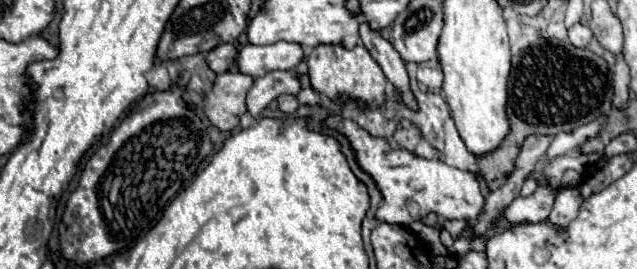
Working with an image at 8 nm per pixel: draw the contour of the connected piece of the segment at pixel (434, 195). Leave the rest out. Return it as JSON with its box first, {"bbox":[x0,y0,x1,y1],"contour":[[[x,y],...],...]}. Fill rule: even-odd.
{"bbox":[323,114,483,226],"contour":[[[329,114],[329,116],[323,120],[323,128],[331,128],[331,130],[341,132],[341,134],[349,140],[349,144],[351,144],[351,148],[353,148],[353,152],[355,152],[355,160],[357,160],[359,168],[361,168],[363,172],[367,172],[367,174],[375,180],[375,186],[377,186],[377,190],[379,190],[381,196],[383,196],[383,202],[379,204],[379,208],[377,208],[377,212],[375,212],[375,218],[377,218],[379,222],[409,226],[411,222],[415,222],[415,220],[427,216],[429,212],[435,212],[435,214],[439,214],[439,216],[445,218],[445,220],[467,220],[469,224],[473,224],[473,222],[477,220],[477,216],[479,216],[479,212],[481,212],[481,208],[483,208],[483,194],[481,194],[481,190],[479,190],[479,180],[477,180],[477,176],[475,176],[473,172],[447,166],[443,160],[419,158],[417,154],[413,154],[413,152],[409,152],[409,150],[405,150],[405,148],[399,148],[399,146],[391,144],[387,138],[375,138],[375,136],[371,136],[371,134],[369,134],[367,130],[363,130],[357,122],[347,120],[347,118],[341,118],[341,116]],[[409,200],[413,200],[413,202],[419,206],[419,218],[413,218],[413,216],[409,214],[409,210],[407,210],[407,202],[409,202]]]}

